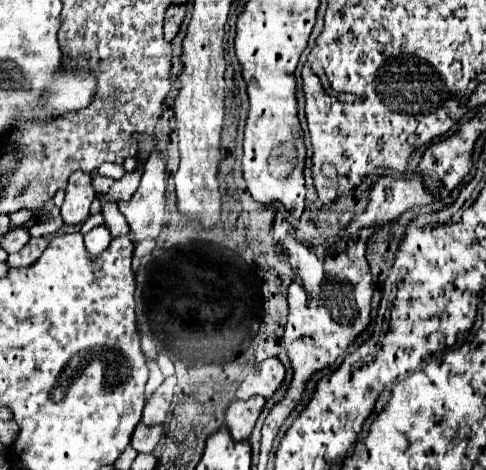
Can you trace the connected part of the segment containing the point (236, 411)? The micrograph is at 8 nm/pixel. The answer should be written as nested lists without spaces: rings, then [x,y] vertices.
[[[251,397],[247,401],[235,399],[225,413],[225,425],[229,427],[229,433],[235,441],[243,441],[251,435],[255,421],[263,409],[265,399],[263,397]]]

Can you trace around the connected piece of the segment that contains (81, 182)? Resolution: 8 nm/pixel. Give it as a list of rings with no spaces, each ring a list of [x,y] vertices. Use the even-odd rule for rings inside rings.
[[[75,171],[69,177],[65,193],[67,195],[61,205],[61,217],[67,225],[81,225],[89,217],[89,205],[95,199],[91,177],[83,171]]]

